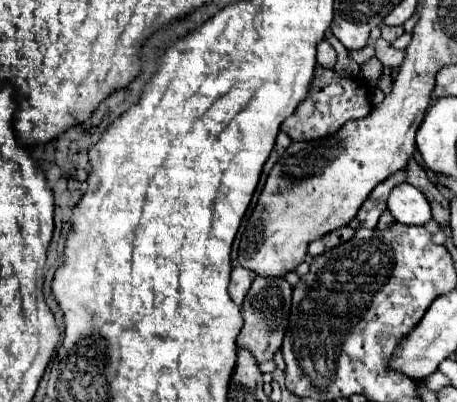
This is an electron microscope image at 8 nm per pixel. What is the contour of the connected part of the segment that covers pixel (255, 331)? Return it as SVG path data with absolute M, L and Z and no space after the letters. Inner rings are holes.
M255 277L245 301L243 301L243 319L245 325L237 337L237 345L249 349L257 363L273 359L275 351L281 349L281 341L287 329L287 319L289 319L289 309L291 309L291 285L285 279L263 279Z

